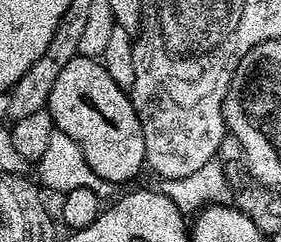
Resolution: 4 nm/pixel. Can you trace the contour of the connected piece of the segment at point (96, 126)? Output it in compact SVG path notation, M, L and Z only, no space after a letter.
M79 56L64 64L56 84L52 84L48 109L55 127L65 137L76 140L84 160L88 160L88 168L103 183L126 182L144 170L146 153L140 116L136 116L129 93L108 76L99 59Z

